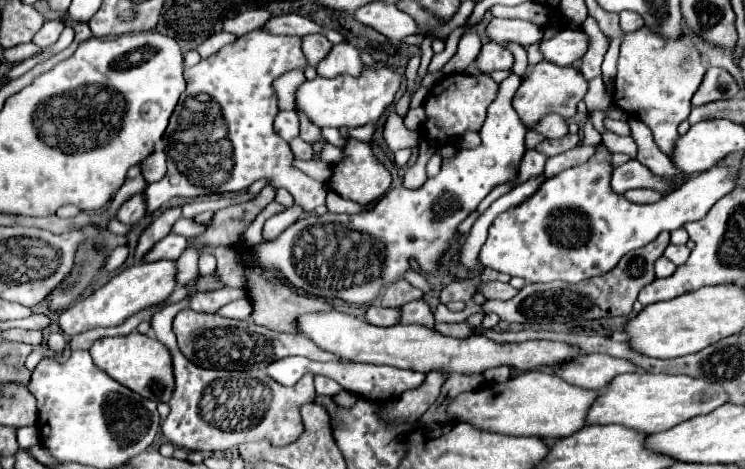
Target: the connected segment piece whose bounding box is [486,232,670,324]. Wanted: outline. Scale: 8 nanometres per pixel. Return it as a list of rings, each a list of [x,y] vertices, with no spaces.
[[[662,232],[654,242],[626,254],[620,264],[608,274],[582,280],[578,284],[550,282],[550,284],[526,284],[512,300],[488,300],[488,310],[498,314],[506,322],[528,322],[528,324],[548,324],[548,322],[572,322],[572,320],[596,320],[606,316],[628,316],[638,292],[650,284],[654,276],[654,262],[664,254],[670,244],[670,234]]]

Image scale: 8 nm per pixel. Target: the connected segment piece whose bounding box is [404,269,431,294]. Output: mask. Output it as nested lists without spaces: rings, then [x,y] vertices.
[[[413,269],[408,270],[405,273],[404,278],[414,287],[421,289],[425,294],[431,291],[431,287],[427,282],[426,278],[422,275],[419,275],[419,273],[417,273]]]

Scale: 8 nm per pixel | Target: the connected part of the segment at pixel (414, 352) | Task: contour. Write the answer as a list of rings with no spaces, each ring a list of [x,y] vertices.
[[[318,312],[304,314],[298,318],[298,328],[322,350],[328,350],[342,360],[368,362],[368,364],[388,364],[396,368],[416,370],[422,374],[442,372],[442,374],[476,374],[496,366],[514,366],[516,370],[532,370],[540,366],[554,366],[578,358],[582,352],[574,344],[550,342],[550,340],[526,340],[518,344],[498,344],[484,334],[470,334],[468,338],[450,338],[422,324],[396,324],[390,328],[380,328],[366,324],[366,320],[342,314],[342,312]]]

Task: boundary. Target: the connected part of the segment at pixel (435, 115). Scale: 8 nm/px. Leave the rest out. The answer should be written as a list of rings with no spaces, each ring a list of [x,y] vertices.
[[[450,74],[442,78],[432,90],[426,100],[426,122],[422,126],[422,132],[426,138],[430,138],[436,144],[446,144],[454,140],[456,136],[464,134],[466,130],[478,132],[482,128],[482,122],[486,118],[486,108],[496,98],[498,84],[488,76],[466,76],[466,74]]]

